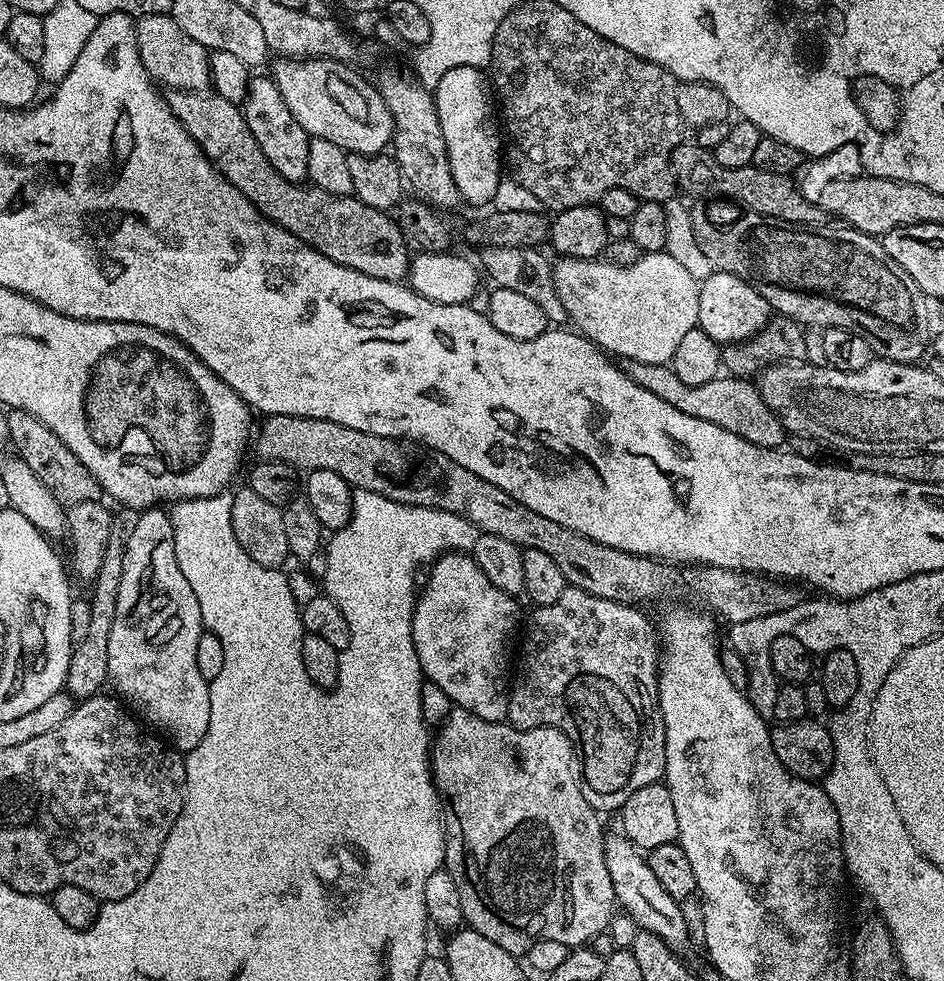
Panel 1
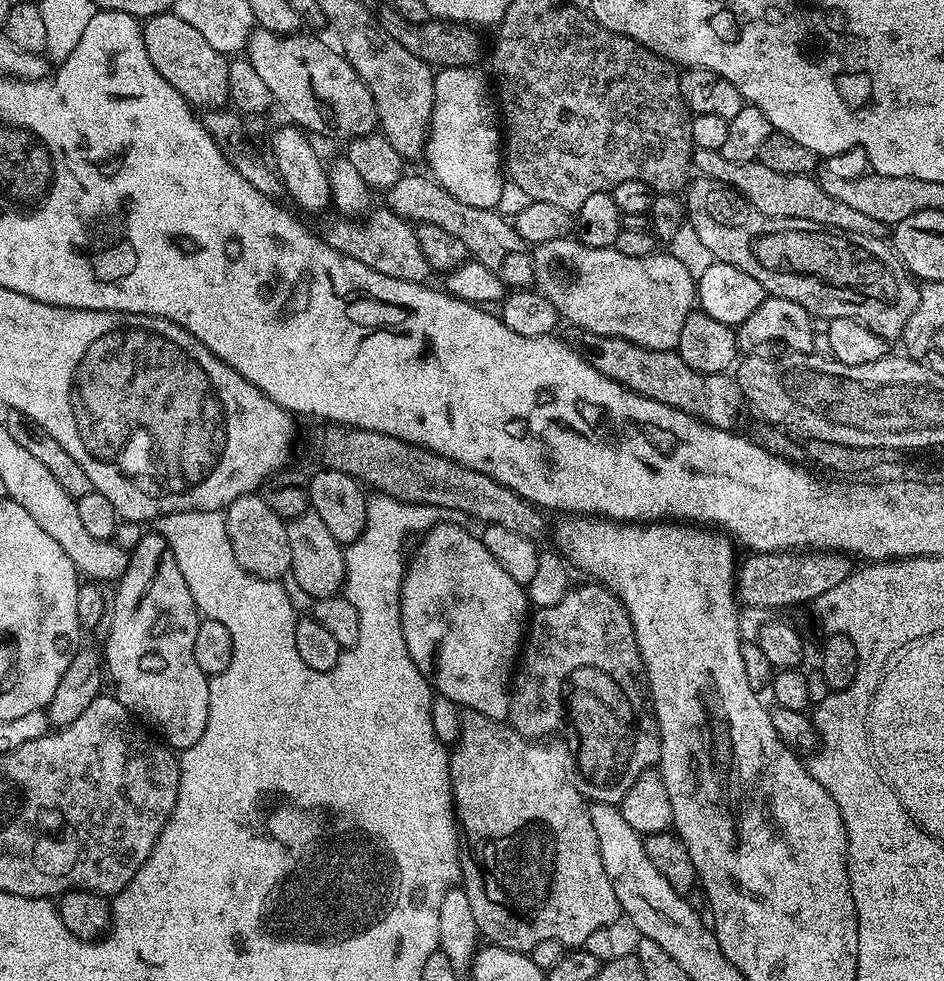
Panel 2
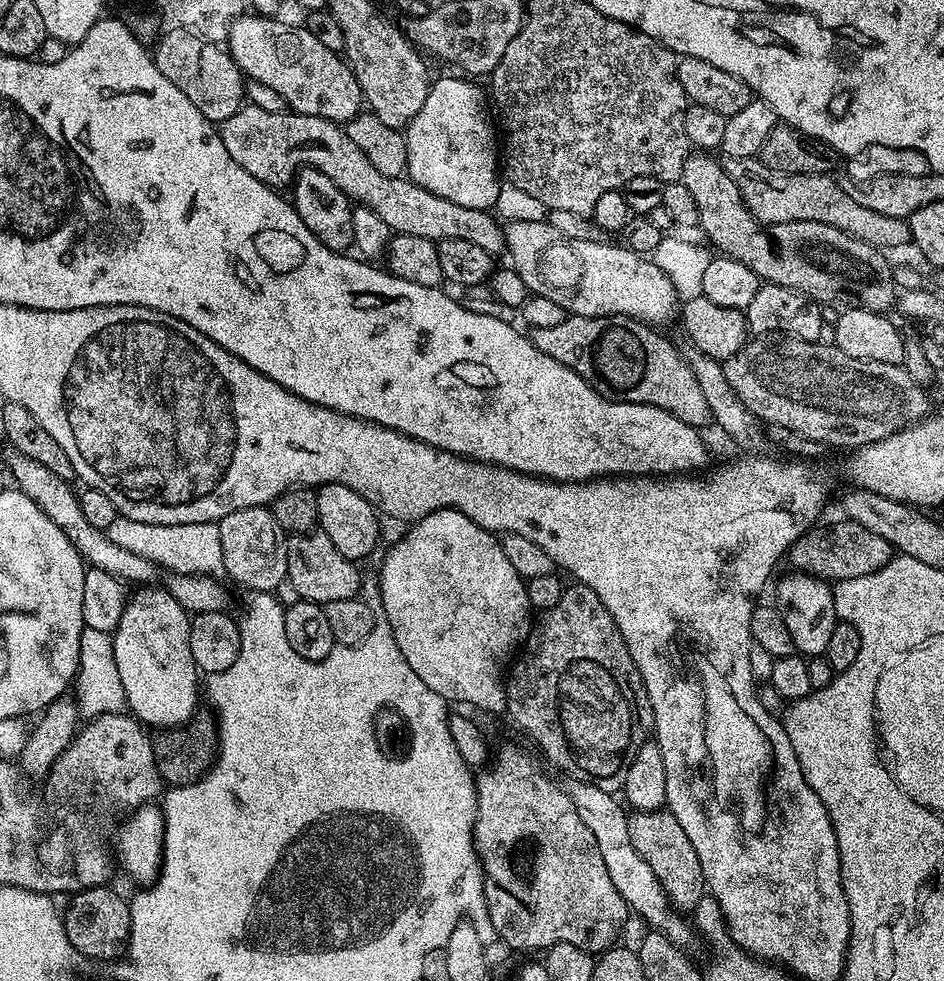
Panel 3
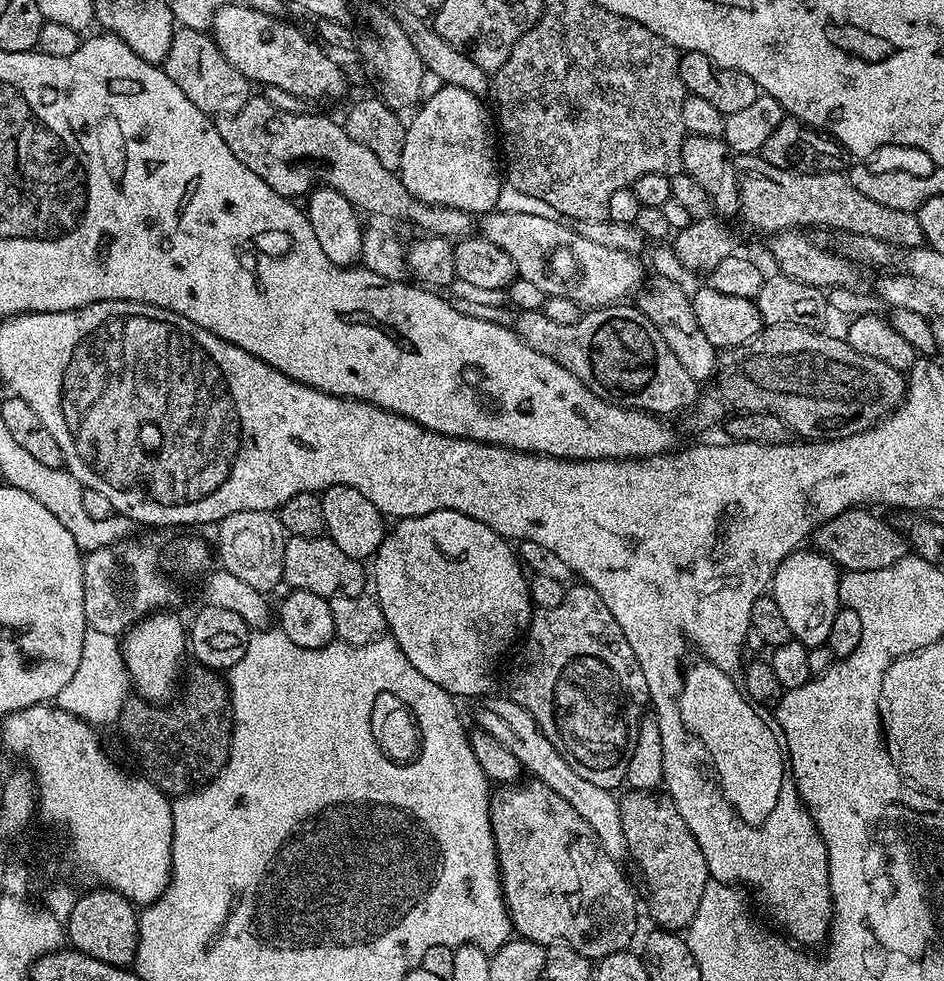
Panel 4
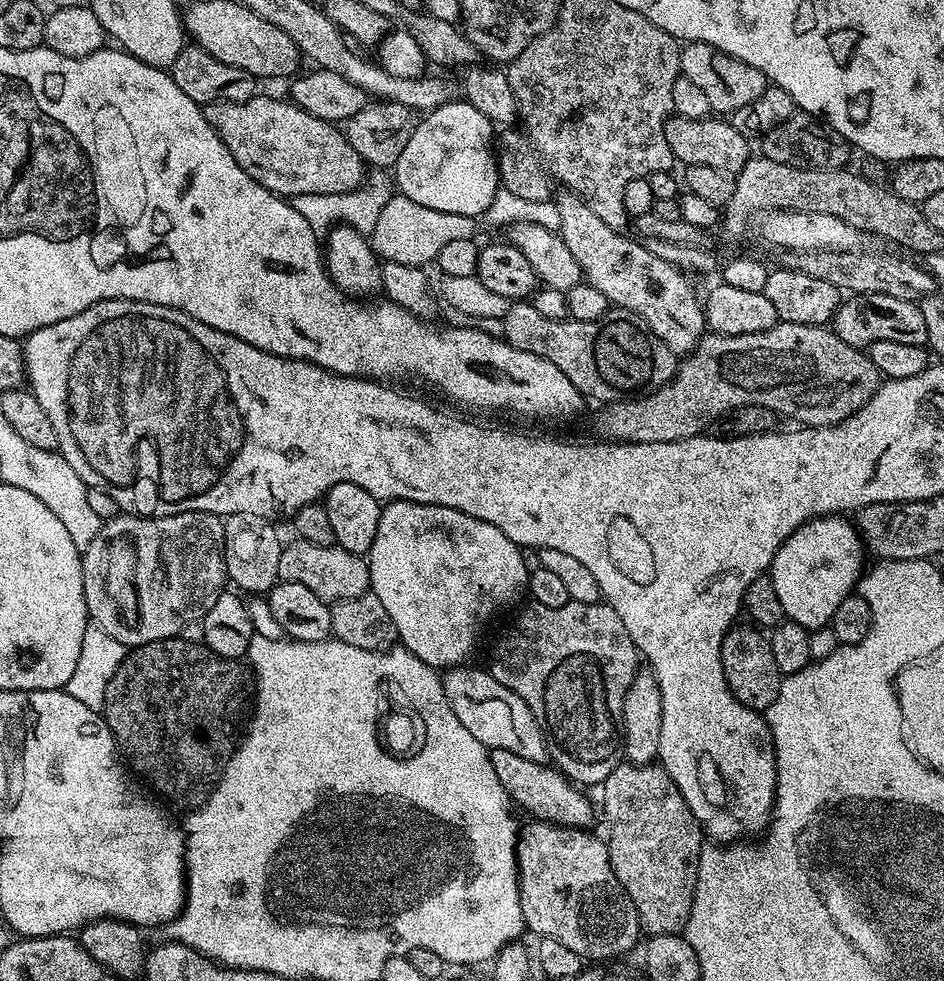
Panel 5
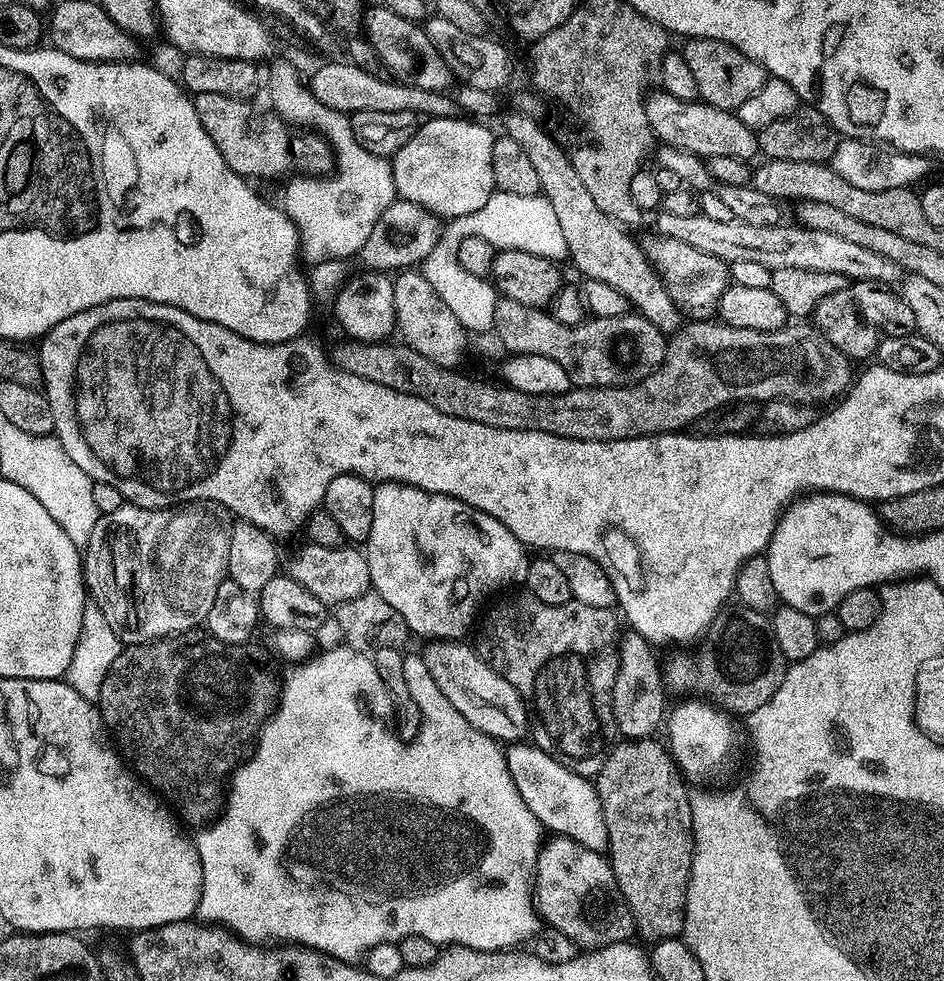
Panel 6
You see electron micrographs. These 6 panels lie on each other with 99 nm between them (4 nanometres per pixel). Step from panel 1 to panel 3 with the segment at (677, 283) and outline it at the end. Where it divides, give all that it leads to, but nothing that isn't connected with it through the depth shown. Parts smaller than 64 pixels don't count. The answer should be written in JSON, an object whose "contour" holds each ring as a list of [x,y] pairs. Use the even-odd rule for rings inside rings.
{"contour":[[[529,220],[511,221],[505,227],[505,247],[506,256],[509,256],[511,267],[515,268],[516,273],[522,278],[522,282],[526,282],[529,293],[541,296],[542,298],[550,298],[550,302],[558,302],[558,306],[564,308],[565,313],[574,316],[629,316],[632,320],[641,320],[644,324],[660,326],[663,320],[668,320],[672,316],[672,311],[677,311],[678,297],[676,290],[672,285],[670,278],[656,265],[655,259],[640,256],[636,252],[632,252],[629,248],[622,244],[611,244],[611,242],[586,242],[585,239],[567,238],[564,234],[555,230],[554,226],[550,226],[547,220],[539,220],[538,222],[530,222]]]}

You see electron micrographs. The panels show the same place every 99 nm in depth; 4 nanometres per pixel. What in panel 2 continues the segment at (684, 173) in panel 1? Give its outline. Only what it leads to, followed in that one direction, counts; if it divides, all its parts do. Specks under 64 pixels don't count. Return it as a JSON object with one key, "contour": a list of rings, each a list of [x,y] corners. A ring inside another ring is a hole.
{"contour":[[[701,148],[693,151],[692,167],[703,179],[717,180],[719,184],[735,188],[763,216],[802,218],[806,222],[818,222],[823,228],[835,228],[837,232],[850,234],[866,234],[870,238],[884,238],[889,235],[889,225],[878,218],[870,218],[870,214],[862,214],[862,210],[854,210],[854,206],[846,206],[846,202],[838,202],[838,198],[830,198],[830,194],[822,190],[819,179],[812,176],[778,174],[778,170],[770,170],[770,166],[762,166],[756,160],[735,164],[722,158],[720,151],[711,152]]]}

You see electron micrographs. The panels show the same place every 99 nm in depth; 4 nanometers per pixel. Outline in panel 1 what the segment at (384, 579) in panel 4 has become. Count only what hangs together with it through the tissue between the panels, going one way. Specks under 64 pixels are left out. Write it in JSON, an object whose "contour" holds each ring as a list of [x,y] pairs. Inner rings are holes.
{"contour":[[[449,550],[436,557],[427,569],[428,581],[423,581],[416,597],[416,609],[412,611],[412,637],[414,638],[414,650],[418,654],[420,670],[424,673],[427,683],[439,686],[446,690],[446,694],[457,708],[470,710],[470,714],[478,714],[478,718],[486,718],[490,722],[504,722],[508,719],[508,693],[510,691],[510,668],[508,672],[508,651],[512,648],[512,635],[516,632],[516,603],[517,597],[506,594],[482,574],[478,562],[471,554],[464,550]]]}

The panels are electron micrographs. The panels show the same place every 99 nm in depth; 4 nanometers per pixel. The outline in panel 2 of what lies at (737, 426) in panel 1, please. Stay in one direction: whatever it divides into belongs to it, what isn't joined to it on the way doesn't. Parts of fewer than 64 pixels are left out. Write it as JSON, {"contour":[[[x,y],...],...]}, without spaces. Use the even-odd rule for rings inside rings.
{"contour":[[[593,332],[583,333],[582,339],[584,341],[578,344],[578,348],[584,359],[590,362],[590,366],[594,366],[594,370],[618,382],[623,388],[629,388],[654,402],[662,402],[674,410],[682,410],[688,416],[703,420],[711,428],[733,427],[732,419],[740,412],[742,393],[731,375],[704,376],[701,372],[690,370],[690,366],[682,362],[680,353],[675,350],[650,350],[629,340],[599,336]]]}

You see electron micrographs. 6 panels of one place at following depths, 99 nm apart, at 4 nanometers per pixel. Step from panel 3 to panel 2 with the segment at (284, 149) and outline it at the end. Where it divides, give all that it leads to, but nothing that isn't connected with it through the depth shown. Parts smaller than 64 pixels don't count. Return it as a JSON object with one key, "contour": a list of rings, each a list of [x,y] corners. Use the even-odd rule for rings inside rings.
{"contour":[[[405,176],[394,182],[392,188],[387,189],[387,207],[392,209],[402,219],[417,224],[433,224],[442,226],[442,230],[454,234],[462,246],[479,264],[486,266],[509,289],[524,290],[533,283],[536,275],[533,249],[516,233],[515,227],[499,211],[478,206],[466,206],[466,202],[458,202],[454,194],[450,194],[441,184],[424,176]]]}

